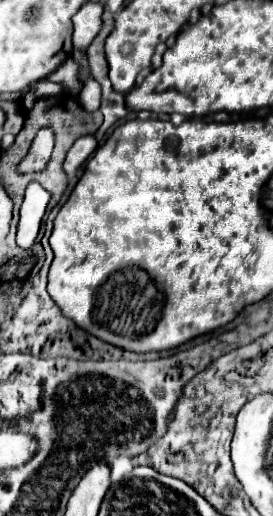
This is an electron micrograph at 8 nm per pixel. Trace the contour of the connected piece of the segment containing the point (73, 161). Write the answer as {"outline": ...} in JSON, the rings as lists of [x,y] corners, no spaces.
{"outline":[[[84,136],[84,138],[78,138],[74,142],[74,146],[68,150],[66,154],[66,160],[64,160],[64,172],[68,176],[74,176],[76,170],[88,160],[88,156],[96,150],[98,142],[94,136]]]}

